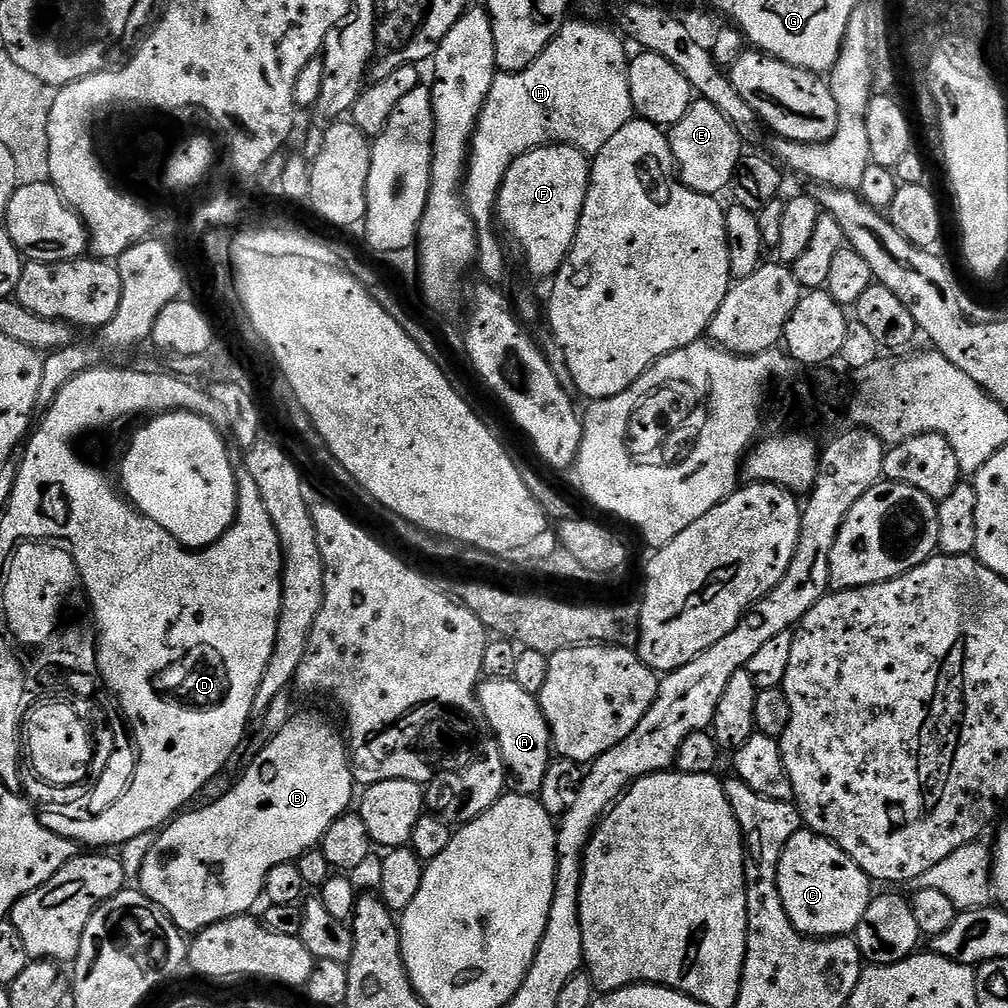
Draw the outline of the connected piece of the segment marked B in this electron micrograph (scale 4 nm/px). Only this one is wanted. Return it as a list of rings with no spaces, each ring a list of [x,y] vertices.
[[[297,711],[292,719],[286,722],[286,726],[282,726],[282,730],[271,733],[269,740],[272,741],[249,762],[248,769],[241,774],[240,781],[237,784],[233,783],[227,792],[220,793],[215,800],[207,801],[203,805],[205,808],[200,808],[197,812],[192,812],[193,810],[181,811],[155,837],[157,840],[149,846],[148,853],[145,854],[144,861],[140,864],[139,891],[143,892],[145,896],[149,896],[176,923],[176,927],[185,934],[195,934],[223,920],[251,913],[253,911],[252,907],[258,902],[261,903],[266,874],[270,874],[270,870],[274,870],[274,866],[293,863],[300,859],[302,853],[317,847],[320,839],[326,834],[326,830],[330,830],[330,826],[334,826],[337,818],[344,815],[345,812],[353,807],[354,792],[352,796],[352,788],[354,789],[354,769],[350,759],[350,748],[346,743],[345,737],[342,735],[341,729],[339,732],[326,717],[319,716],[316,712]]]

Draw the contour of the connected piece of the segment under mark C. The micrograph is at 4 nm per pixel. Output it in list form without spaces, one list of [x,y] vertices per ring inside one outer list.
[[[801,830],[786,842],[778,862],[778,894],[790,922],[805,936],[846,936],[855,933],[874,895],[873,881],[832,840]]]

